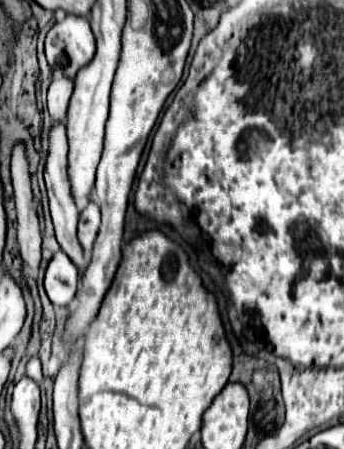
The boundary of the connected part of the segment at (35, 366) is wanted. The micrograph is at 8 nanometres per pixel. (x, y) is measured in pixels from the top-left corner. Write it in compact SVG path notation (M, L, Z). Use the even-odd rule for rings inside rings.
M31 357L29 361L27 361L27 365L25 365L25 375L29 377L29 379L33 379L33 381L41 381L41 361L39 361L39 357Z

